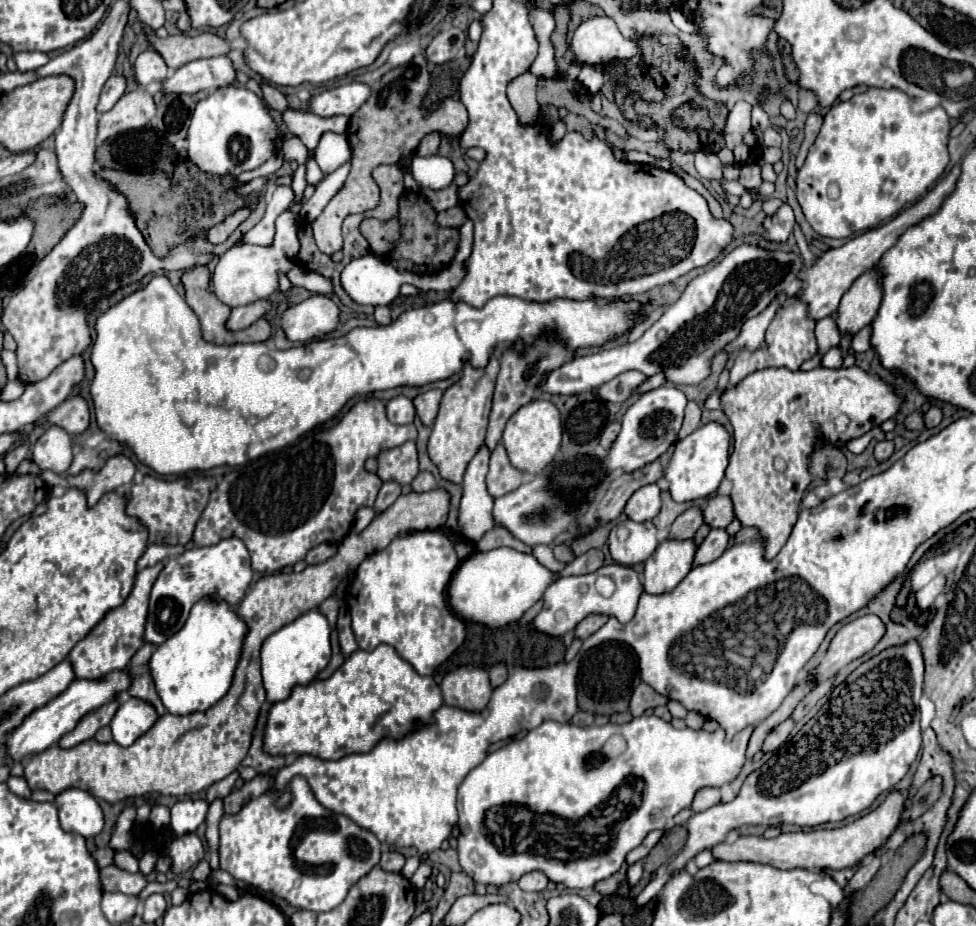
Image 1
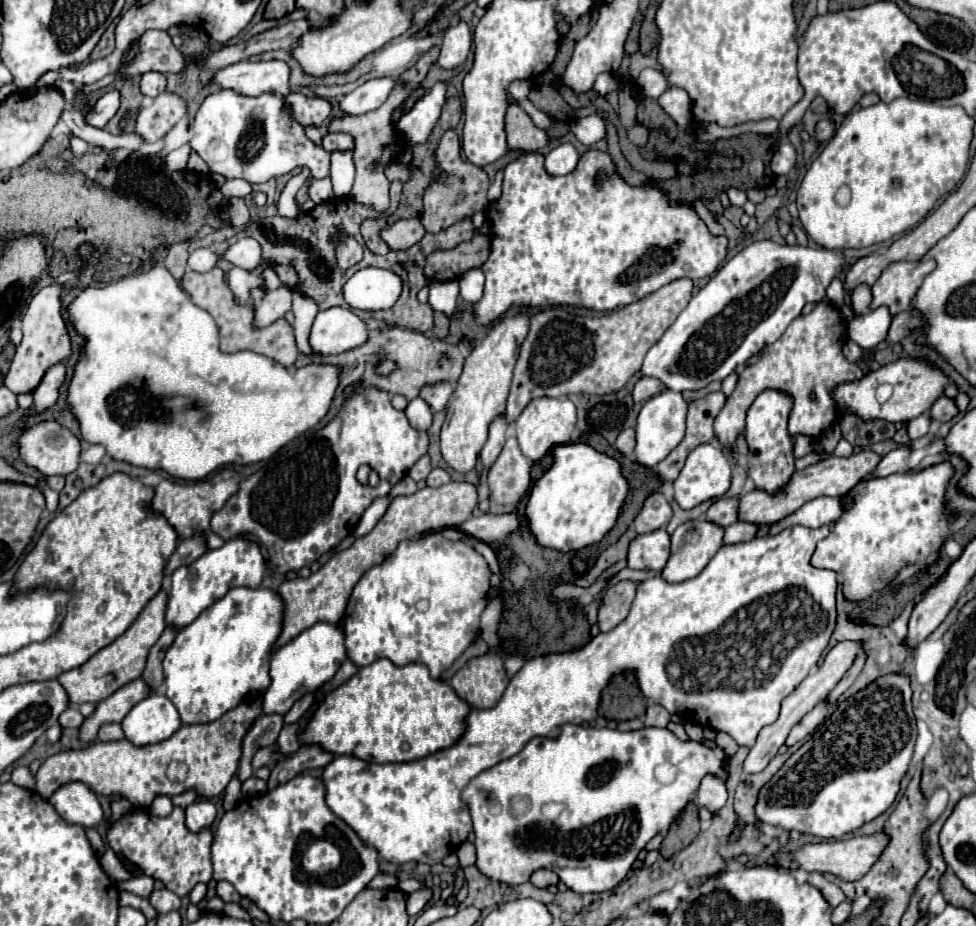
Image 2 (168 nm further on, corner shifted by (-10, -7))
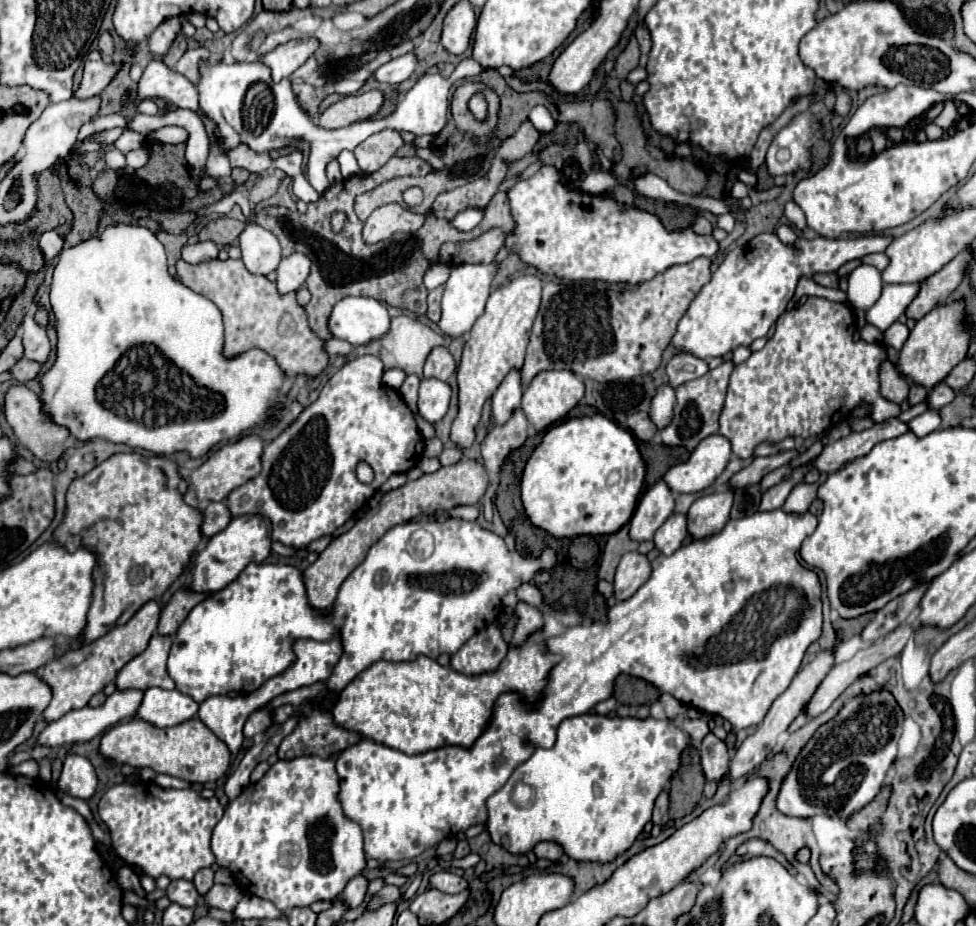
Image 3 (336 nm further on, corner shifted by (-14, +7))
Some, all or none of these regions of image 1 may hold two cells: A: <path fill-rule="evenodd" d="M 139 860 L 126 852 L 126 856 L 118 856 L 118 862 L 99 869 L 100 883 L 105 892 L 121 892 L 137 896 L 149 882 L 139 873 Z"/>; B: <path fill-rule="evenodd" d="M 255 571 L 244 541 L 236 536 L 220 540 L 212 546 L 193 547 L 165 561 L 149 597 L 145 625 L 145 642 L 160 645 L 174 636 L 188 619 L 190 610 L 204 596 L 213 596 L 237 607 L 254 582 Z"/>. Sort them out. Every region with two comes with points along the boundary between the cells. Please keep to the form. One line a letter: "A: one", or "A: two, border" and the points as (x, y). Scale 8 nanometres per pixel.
A: two, border (113, 865), (126, 870), (138, 873)
B: one

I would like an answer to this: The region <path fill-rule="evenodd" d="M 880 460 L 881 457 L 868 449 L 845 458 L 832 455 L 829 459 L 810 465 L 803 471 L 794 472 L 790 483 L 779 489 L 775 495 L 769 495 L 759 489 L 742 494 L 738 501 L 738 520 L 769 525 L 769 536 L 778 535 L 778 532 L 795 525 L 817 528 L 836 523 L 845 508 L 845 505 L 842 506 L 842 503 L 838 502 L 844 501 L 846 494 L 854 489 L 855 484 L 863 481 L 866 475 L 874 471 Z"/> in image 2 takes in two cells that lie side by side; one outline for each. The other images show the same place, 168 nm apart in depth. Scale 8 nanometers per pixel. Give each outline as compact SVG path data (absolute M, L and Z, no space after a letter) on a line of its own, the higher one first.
M868 449L860 450L860 453L855 453L850 457L841 458L832 455L825 461L820 461L816 465L810 465L803 471L794 472L791 476L790 483L786 484L785 488L779 489L775 495L769 495L765 491L753 489L739 497L738 501L738 520L746 523L770 525L780 521L783 517L794 513L804 503L822 496L837 497L846 494L854 489L855 484L863 481L866 475L876 469L878 462L881 460L876 453Z
M842 495L837 497L822 496L804 503L802 507L783 517L778 522L769 525L769 536L778 535L782 530L802 525L804 527L817 528L824 525L831 525L838 521L839 516L843 514L845 505L839 501L844 501Z

